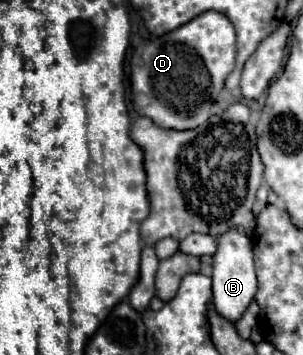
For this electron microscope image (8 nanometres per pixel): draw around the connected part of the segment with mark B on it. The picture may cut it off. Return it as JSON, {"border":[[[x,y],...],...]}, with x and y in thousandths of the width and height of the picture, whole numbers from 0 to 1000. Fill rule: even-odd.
{"border":[[[756,645],[749,656],[716,668],[723,701],[703,718],[703,752],[696,752],[696,786],[703,786],[703,865],[729,893],[776,910],[802,893],[822,854],[842,842],[848,825],[848,780],[842,780],[842,746],[835,746],[835,679],[789,656],[782,645]]]}

